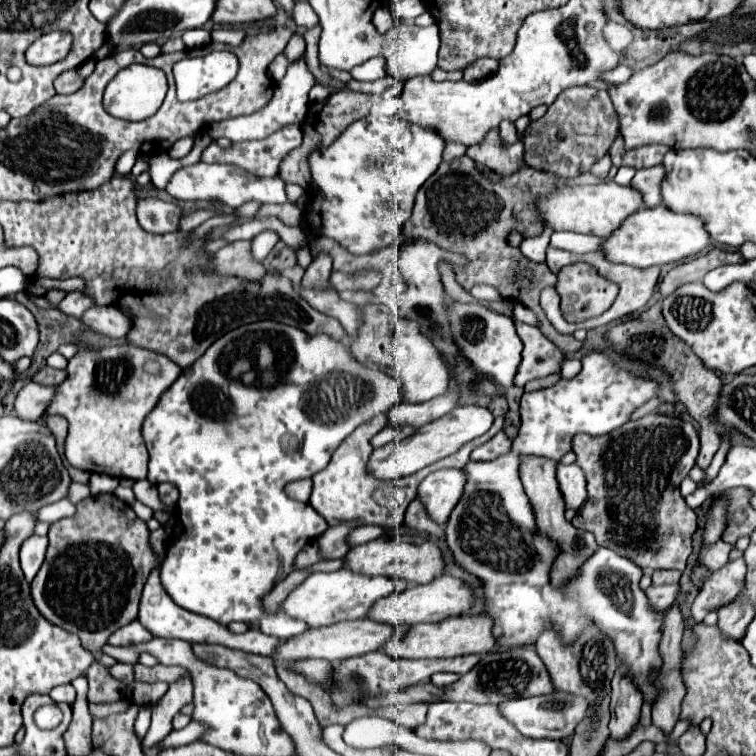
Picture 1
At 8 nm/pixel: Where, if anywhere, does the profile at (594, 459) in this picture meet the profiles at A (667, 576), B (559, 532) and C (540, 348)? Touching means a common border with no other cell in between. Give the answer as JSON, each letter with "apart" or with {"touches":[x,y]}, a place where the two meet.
{"A":{"touches":[667,568]},"B":{"touches":[586,531]},"C":"apart"}

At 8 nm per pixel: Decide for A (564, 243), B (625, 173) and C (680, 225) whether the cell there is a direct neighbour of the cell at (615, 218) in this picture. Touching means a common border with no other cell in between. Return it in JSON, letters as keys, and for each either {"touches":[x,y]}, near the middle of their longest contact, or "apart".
{"A":{"touches":[581,232]},"B":{"touches":[619,183]},"C":{"touches":[623,222]}}

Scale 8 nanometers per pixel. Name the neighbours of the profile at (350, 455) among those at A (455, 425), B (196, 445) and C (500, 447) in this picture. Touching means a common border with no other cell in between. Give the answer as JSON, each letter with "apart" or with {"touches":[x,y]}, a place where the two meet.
{"A":{"touches":[427,465]},"B":{"touches":[344,439]},"C":{"touches":[483,443]}}

